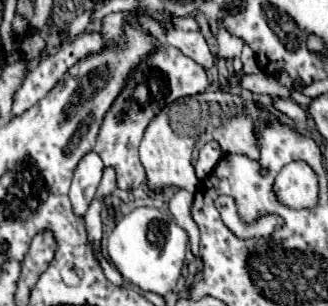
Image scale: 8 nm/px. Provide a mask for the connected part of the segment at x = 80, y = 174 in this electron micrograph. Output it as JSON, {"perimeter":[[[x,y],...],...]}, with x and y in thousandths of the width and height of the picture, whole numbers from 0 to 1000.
{"perimeter":[[[265,500],[247,533],[229,552],[229,578],[216,598],[216,624],[210,624],[210,650],[223,670],[229,703],[259,709],[265,676],[308,598],[314,578],[314,526],[302,520],[296,500]]]}

